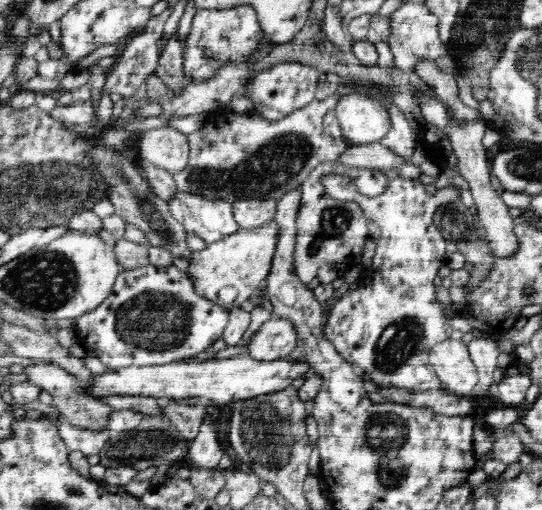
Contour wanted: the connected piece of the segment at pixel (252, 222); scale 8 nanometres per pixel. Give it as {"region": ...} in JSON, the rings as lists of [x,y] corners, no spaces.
{"region":[[[273,199],[235,201],[233,216],[239,228],[253,229],[276,218],[277,202]]]}

